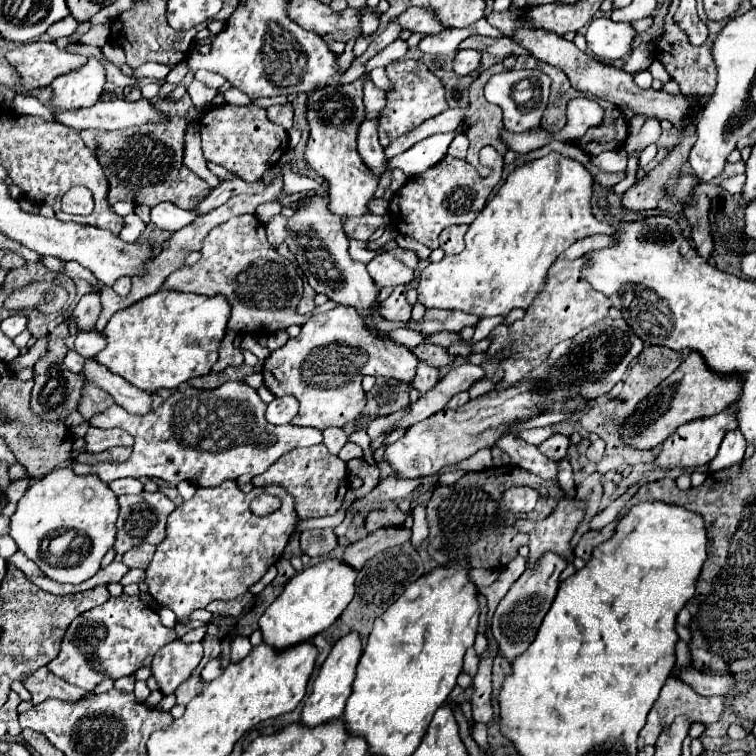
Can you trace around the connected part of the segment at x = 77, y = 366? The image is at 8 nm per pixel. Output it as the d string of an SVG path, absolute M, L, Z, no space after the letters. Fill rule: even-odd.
M68 351L68 355L66 355L66 359L64 359L64 365L70 369L70 371L74 371L74 373L78 373L78 375L82 375L84 377L84 357L78 357L78 353L74 353L74 351Z

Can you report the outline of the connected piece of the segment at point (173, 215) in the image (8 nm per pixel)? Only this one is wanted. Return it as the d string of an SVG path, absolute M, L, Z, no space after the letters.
M162 203L152 209L152 223L168 233L176 233L178 229L182 229L194 221L196 221L196 217L190 211L182 211L170 203Z

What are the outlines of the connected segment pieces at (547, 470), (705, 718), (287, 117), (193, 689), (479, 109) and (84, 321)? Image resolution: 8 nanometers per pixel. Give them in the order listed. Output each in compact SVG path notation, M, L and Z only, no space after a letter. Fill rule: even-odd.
M508 433L506 437L502 437L496 443L496 447L506 451L514 465L538 475L540 479L550 479L550 481L558 483L558 463L554 463L548 457L544 457L538 451L538 447L520 441L514 433Z
M668 677L666 685L660 691L658 701L652 705L652 709L648 713L648 721L646 721L646 725L638 737L638 747L642 749L646 745L654 745L658 739L658 733L666 725L670 725L670 721L674 721L674 717L678 717L678 715L688 715L688 717L692 717L692 721L698 721L698 723L714 723L720 719L724 709L726 709L726 699L722 699L718 695L716 697L702 697L702 695L694 693L694 689L684 685L684 681L678 681L676 677Z
M272 105L266 109L268 111L268 117L272 123L276 125L282 125L286 131L292 129L292 117L294 117L294 111L292 111L292 105Z
M190 675L190 677L188 677L186 681L182 681L182 683L178 685L178 689L174 691L174 695L176 695L176 703L182 703L182 705L190 703L196 695L202 693L202 687L204 687L202 679Z
M502 63L492 65L490 69L484 69L480 73L480 77L472 83L470 87L470 109L466 113L462 131L464 135L470 139L469 149L466 161L473 167L482 169L480 173L486 175L488 169L480 167L479 151L482 147L490 145L500 153L500 131L502 131L502 111L498 105L490 105L484 99L484 85L488 83L488 79L496 73L504 71Z
M88 293L80 299L80 303L74 307L74 311L64 319L64 323L72 325L72 321L74 321L78 331L88 331L96 323L100 309L102 309L100 295L98 293Z

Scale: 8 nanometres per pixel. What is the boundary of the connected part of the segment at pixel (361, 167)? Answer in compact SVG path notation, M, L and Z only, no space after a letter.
M354 81L342 87L322 87L308 95L308 125L310 139L306 147L306 159L310 167L328 183L330 211L340 217L356 217L368 213L368 203L374 199L380 177L374 175L360 159L356 151L356 131L364 117L362 105L364 81Z

